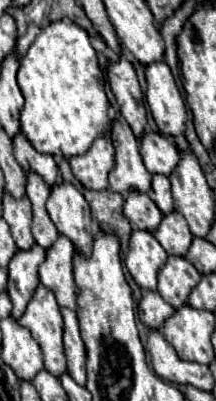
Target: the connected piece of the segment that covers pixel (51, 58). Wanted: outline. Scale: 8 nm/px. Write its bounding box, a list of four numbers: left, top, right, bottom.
[17,20,109,158]

